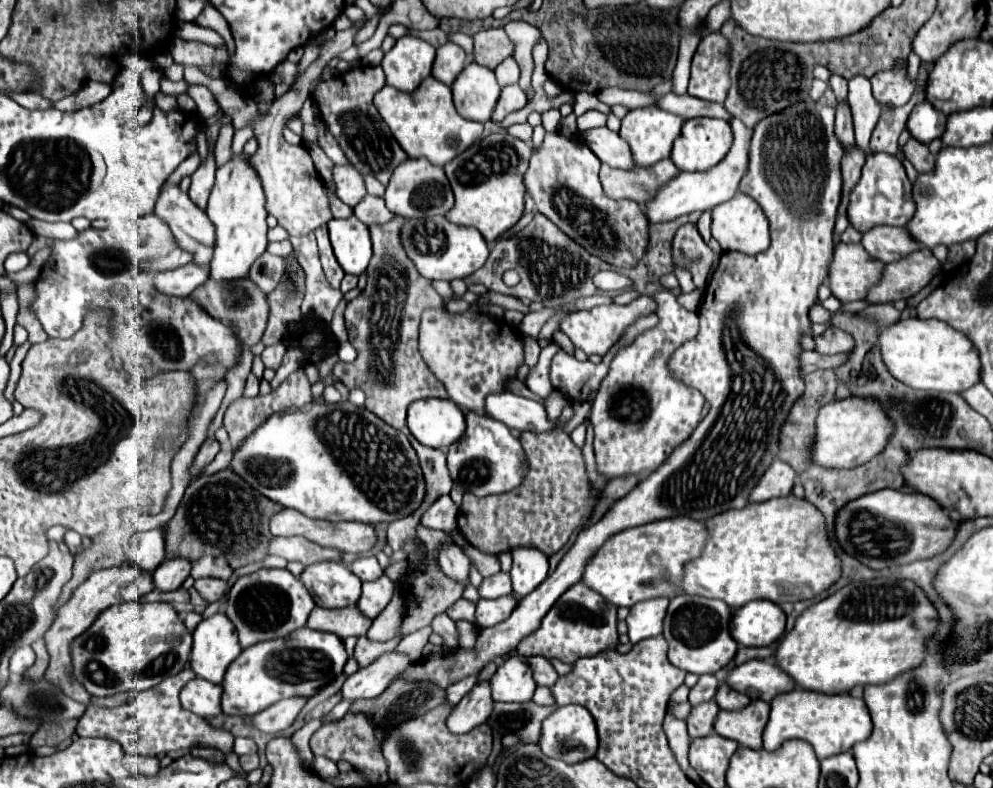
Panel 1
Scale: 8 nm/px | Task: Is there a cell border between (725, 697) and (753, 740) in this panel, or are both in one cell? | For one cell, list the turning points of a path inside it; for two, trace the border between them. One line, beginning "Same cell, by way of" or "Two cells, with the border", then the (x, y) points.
Two cells, with the border (721, 710), (733, 711), (744, 709), (744, 707), (747, 707), (751, 703), (751, 700)

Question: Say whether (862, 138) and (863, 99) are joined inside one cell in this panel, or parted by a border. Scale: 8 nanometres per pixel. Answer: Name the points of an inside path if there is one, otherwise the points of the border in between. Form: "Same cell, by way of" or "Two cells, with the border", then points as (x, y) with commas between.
Same cell, by way of (862, 128)

